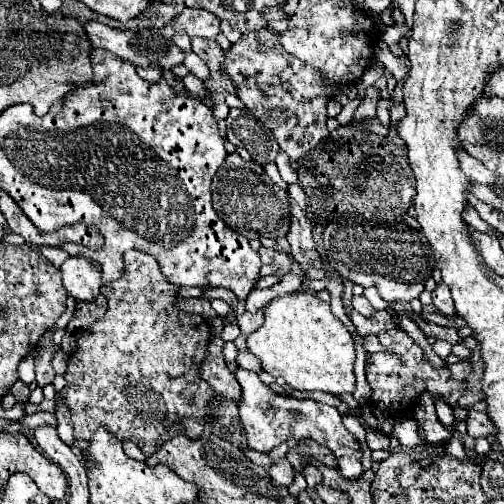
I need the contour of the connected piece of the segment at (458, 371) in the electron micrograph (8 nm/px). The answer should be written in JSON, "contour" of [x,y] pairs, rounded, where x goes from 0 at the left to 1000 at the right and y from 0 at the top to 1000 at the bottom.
{"contour":[[[915,716],[915,720],[899,720],[899,724],[887,724],[887,732],[891,732],[895,748],[899,748],[899,752],[907,748],[911,756],[927,752],[927,744],[931,744],[931,720],[927,720],[927,716]]]}

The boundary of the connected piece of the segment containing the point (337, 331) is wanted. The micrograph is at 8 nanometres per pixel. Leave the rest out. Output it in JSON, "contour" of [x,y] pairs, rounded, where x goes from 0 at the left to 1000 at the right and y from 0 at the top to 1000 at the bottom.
{"contour":[[[589,577],[546,589],[526,609],[522,645],[490,669],[494,696],[518,712],[522,732],[562,748],[593,776],[645,776],[661,784],[704,776],[704,685],[692,653],[661,625],[653,601],[621,589],[617,577]]]}

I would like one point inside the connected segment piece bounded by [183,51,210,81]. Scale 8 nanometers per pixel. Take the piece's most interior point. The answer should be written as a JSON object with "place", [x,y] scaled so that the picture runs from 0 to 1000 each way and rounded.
{"place":[387,129]}

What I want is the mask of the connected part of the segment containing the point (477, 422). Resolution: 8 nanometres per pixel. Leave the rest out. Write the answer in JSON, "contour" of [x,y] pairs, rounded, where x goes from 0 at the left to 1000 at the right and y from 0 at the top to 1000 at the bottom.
{"contour":[[[935,812],[927,823],[927,859],[935,867],[966,867],[982,859],[982,847],[974,839],[974,831],[966,831],[966,823],[958,815],[942,815]]]}

